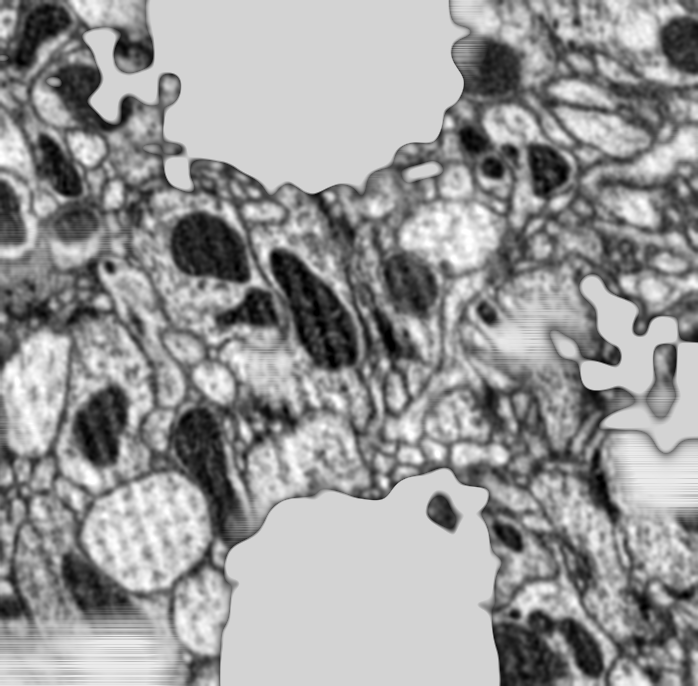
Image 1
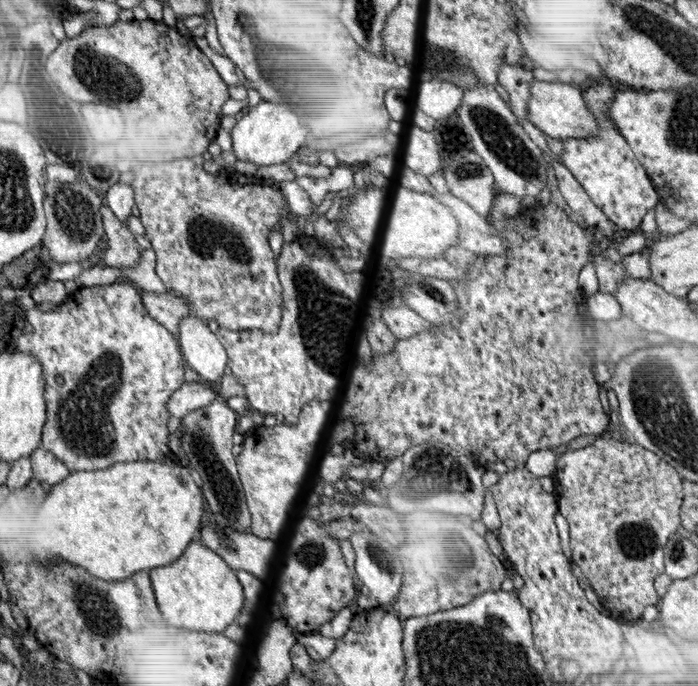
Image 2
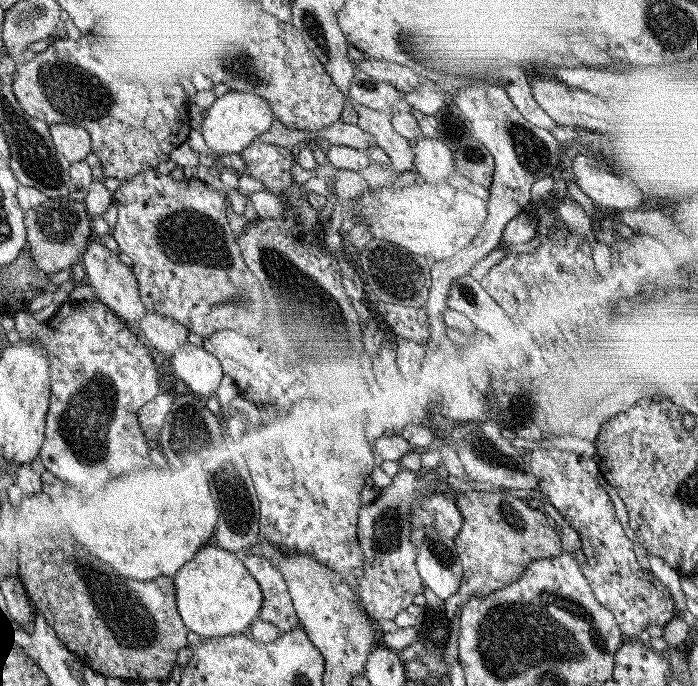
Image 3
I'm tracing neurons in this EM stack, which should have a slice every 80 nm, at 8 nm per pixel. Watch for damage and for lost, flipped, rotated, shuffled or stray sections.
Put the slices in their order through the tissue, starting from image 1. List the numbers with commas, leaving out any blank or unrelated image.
1, 3, 2

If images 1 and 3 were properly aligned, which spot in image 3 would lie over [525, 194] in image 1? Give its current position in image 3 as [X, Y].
[514, 181]

